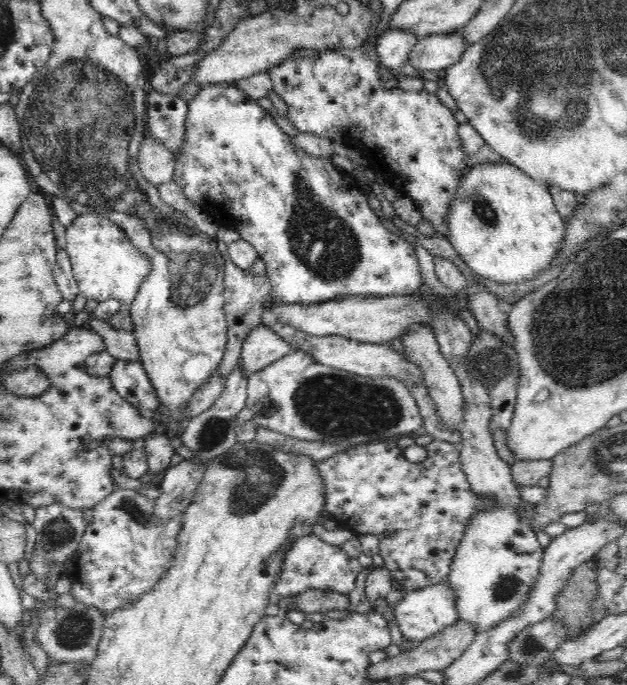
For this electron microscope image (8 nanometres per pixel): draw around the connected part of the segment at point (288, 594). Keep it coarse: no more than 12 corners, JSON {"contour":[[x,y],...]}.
{"contour":[[313,533],[284,558],[269,603],[282,613],[311,589],[346,595],[364,570]]}

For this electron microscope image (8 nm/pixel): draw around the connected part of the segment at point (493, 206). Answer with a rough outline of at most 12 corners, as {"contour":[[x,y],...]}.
{"contour":[[510,162],[458,184],[448,240],[479,276],[532,280],[564,244],[548,184]]}

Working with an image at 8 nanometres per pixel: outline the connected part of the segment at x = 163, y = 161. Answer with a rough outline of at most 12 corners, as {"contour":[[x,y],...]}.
{"contour":[[154,137],[138,150],[147,182],[173,181],[175,154]]}

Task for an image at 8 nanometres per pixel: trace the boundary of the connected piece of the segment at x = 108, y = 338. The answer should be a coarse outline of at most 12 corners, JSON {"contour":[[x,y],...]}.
{"contour":[[94,317],[87,321],[114,358],[139,360],[133,332]]}

